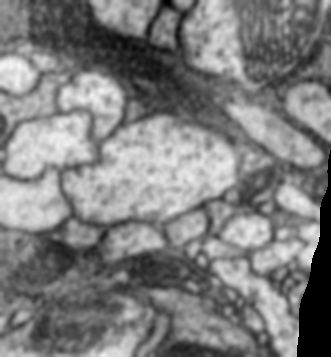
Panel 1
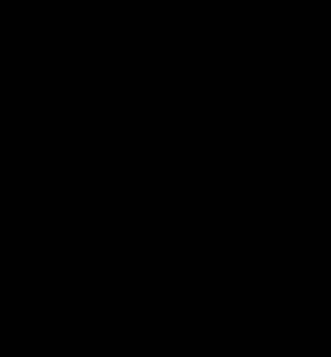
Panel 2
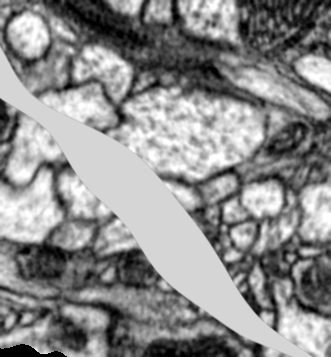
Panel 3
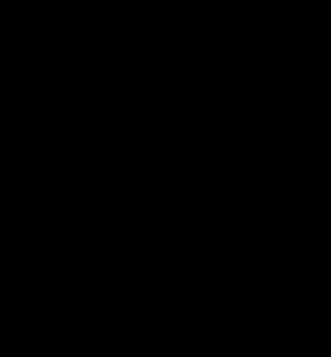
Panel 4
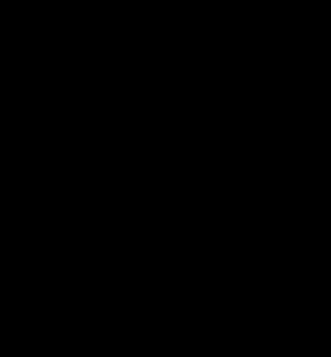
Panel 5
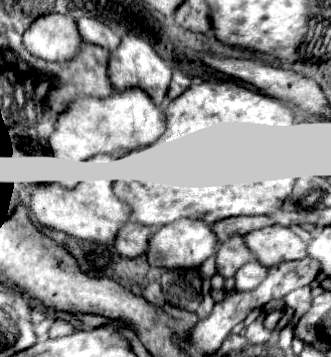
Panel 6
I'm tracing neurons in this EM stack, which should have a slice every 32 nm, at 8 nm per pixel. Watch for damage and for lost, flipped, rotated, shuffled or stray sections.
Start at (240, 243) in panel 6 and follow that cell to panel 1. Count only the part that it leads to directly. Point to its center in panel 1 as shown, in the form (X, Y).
(216, 250)

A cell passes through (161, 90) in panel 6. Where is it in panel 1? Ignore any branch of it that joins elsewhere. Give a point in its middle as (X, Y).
(90, 91)

